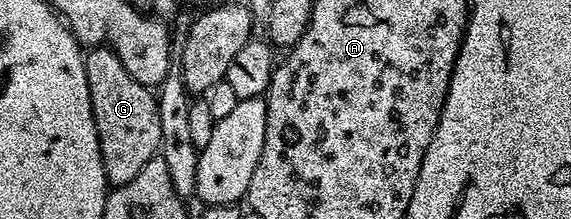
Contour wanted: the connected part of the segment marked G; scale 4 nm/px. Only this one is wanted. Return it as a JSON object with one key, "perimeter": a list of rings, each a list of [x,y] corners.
{"perimeter":[[[94,46],[85,53],[85,70],[106,182],[113,187],[125,185],[160,150],[158,98],[148,86],[131,78],[117,53],[108,46]]]}

